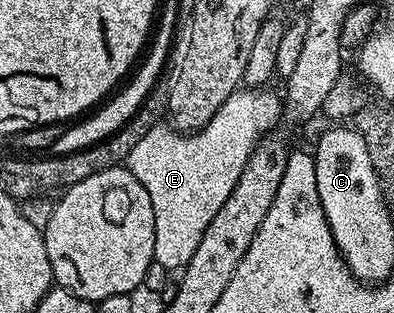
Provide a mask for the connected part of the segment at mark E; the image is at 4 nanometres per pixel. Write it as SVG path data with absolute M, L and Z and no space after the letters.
M238 88L200 130L180 132L160 123L128 153L125 166L147 190L155 214L154 262L166 270L177 271L189 263L212 218L239 181L258 140L270 132L282 115L280 96L269 90Z

